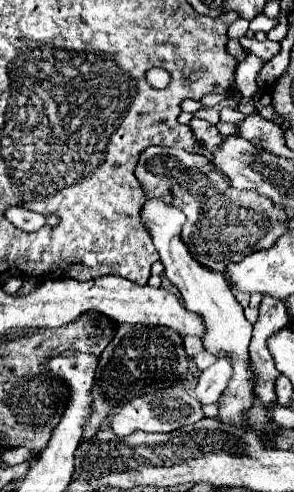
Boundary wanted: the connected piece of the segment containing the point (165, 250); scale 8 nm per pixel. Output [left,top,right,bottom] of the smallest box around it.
[142,201,254,429]

